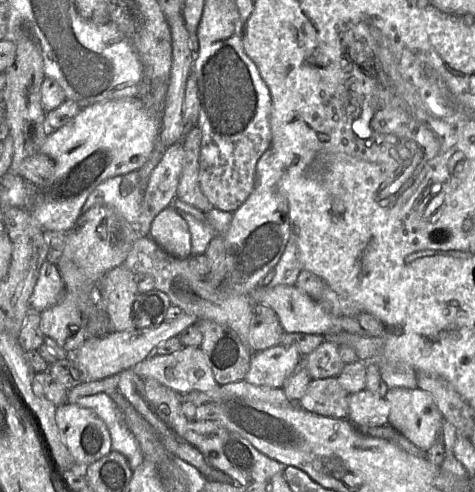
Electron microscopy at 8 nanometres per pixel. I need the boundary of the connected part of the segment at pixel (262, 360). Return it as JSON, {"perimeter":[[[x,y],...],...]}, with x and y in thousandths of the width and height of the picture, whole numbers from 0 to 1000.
{"perimeter":[[[583,699],[533,717],[516,774],[541,785],[594,787],[619,754],[636,722],[615,703]]]}

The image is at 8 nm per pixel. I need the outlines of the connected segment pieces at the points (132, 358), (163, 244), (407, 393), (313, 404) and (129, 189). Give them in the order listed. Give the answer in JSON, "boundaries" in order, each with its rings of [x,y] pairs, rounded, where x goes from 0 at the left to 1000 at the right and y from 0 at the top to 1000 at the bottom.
{"boundaries":[[[[383,636],[381,644],[362,654],[343,654],[326,667],[280,667],[272,673],[244,675],[236,673],[217,685],[187,685],[156,715],[145,720],[152,732],[175,758],[175,774],[211,772],[225,766],[248,762],[253,756],[276,750],[284,740],[303,734],[322,720],[326,707],[339,695],[362,687],[377,685],[387,669],[413,659],[417,648],[392,636]]],[[[364,419],[341,427],[322,447],[316,482],[349,514],[377,526],[404,520],[396,457]]],[[[819,789],[813,811],[821,823],[817,860],[891,917],[924,892],[935,848],[914,811],[880,789]]],[[[707,766],[657,770],[625,819],[663,841],[733,852],[735,807]]],[[[291,346],[223,364],[185,398],[168,437],[196,419],[227,417],[286,457],[299,431],[303,392]]]]}

